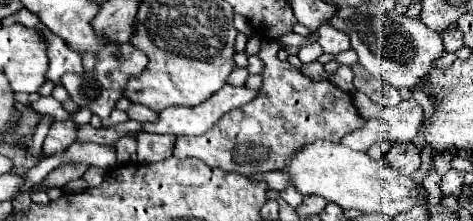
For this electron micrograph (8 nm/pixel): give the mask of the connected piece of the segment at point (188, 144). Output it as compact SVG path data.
M262 40L260 44L258 58L264 62L264 68L256 100L226 112L226 116L202 136L178 136L172 156L200 158L212 168L248 176L278 168L282 170L282 164L302 146L314 140L340 142L342 136L364 126L366 120L356 112L348 92L342 92L328 80L314 82L298 68L290 66L290 62L278 60L280 48L278 40Z

